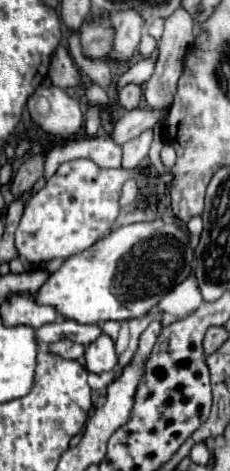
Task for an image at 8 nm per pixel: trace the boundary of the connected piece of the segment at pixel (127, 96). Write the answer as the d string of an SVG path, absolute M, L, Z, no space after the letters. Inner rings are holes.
M128 84L118 94L118 106L126 112L134 110L134 108L138 108L140 98L142 98L142 88L138 84Z

